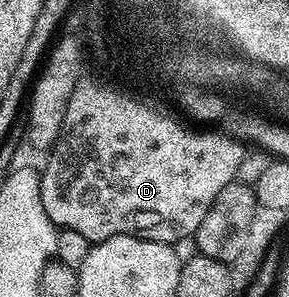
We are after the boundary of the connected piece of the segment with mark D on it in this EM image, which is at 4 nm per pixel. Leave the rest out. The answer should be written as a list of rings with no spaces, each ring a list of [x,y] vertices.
[[[82,79],[66,103],[62,131],[47,154],[48,162],[40,173],[42,207],[60,229],[78,231],[90,243],[105,241],[114,235],[130,235],[167,245],[195,238],[210,203],[218,199],[222,187],[233,184],[238,163],[246,152],[240,141],[223,131],[211,133],[208,127],[193,127],[175,121],[168,113],[159,113],[100,81]]]

